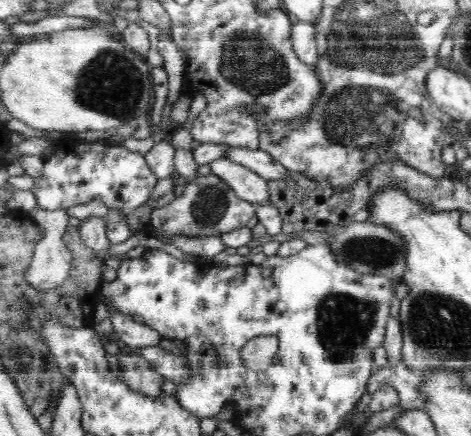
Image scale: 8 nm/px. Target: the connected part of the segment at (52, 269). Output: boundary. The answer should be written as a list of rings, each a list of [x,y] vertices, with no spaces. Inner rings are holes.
[[[38,207],[30,211],[30,216],[32,221],[39,225],[44,235],[35,248],[32,260],[25,269],[24,277],[34,289],[44,292],[62,285],[69,277],[72,257],[70,250],[64,244],[63,236],[69,226],[70,216],[66,210],[44,210]]]

